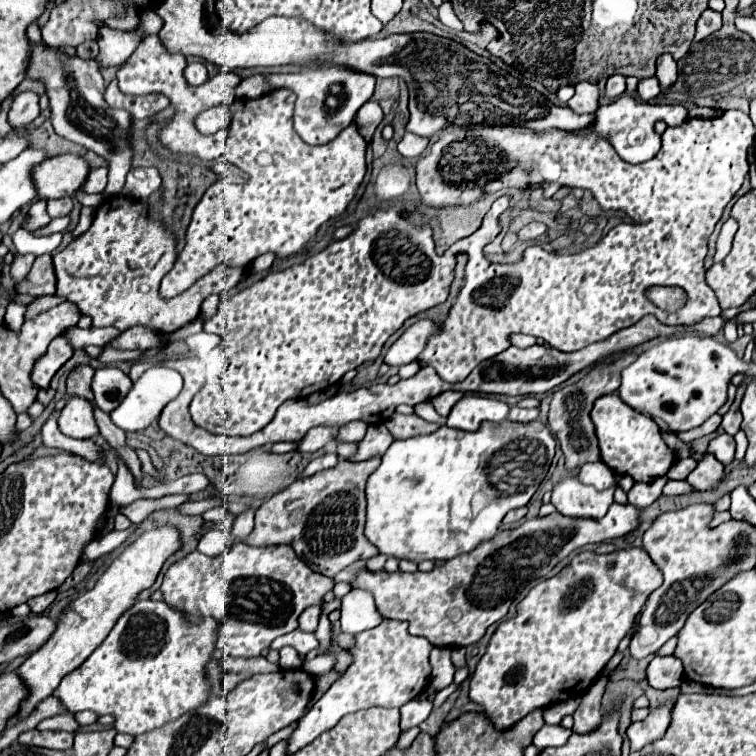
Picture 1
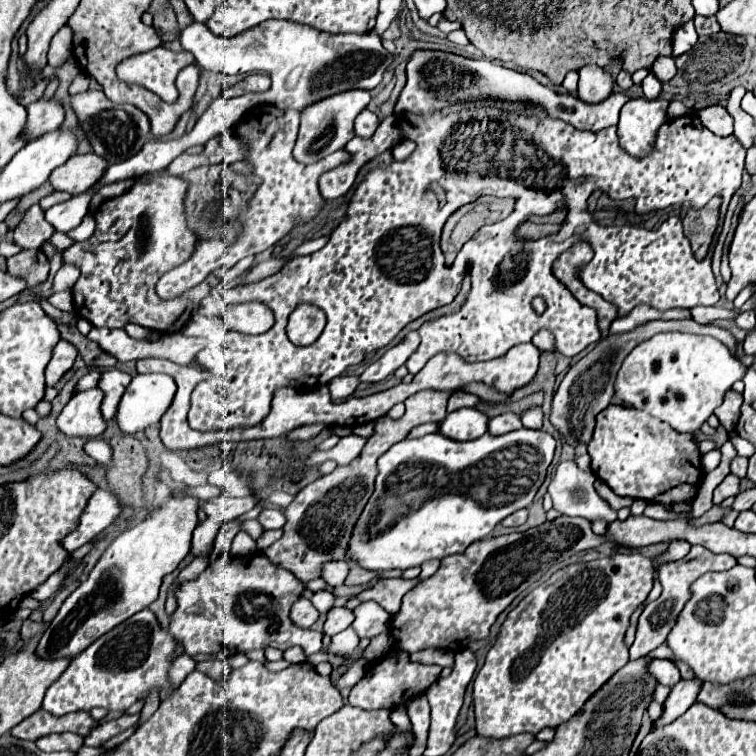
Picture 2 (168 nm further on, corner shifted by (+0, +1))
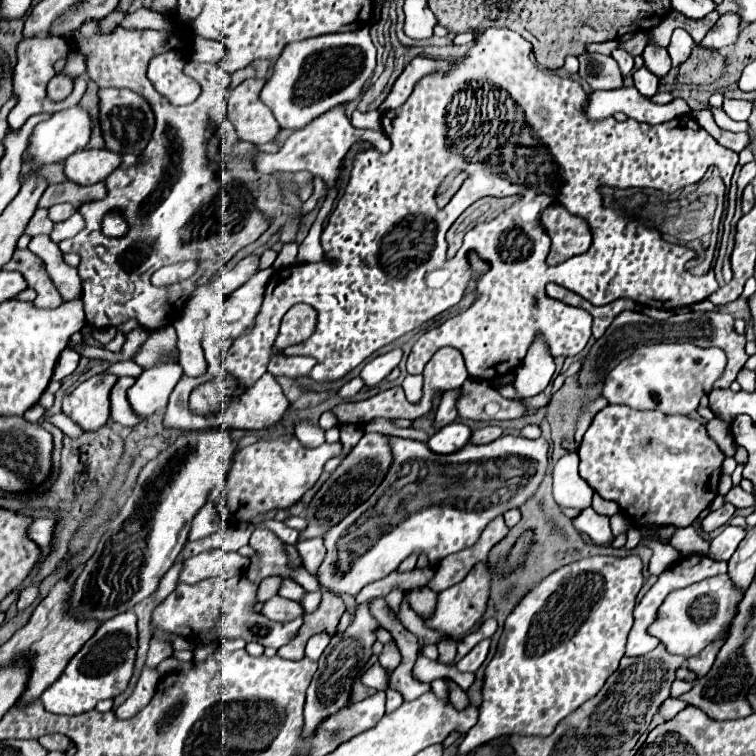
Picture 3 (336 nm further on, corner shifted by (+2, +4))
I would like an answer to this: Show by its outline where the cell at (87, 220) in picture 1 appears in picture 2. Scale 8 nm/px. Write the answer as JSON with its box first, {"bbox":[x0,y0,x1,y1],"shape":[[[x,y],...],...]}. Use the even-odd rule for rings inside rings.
{"bbox":[50,231,74,251],"shape":[[[56,231],[56,233],[50,237],[50,241],[54,243],[54,247],[56,247],[58,251],[64,251],[64,249],[68,249],[68,247],[74,243],[74,239],[70,239],[66,233],[60,233],[60,231]]]}

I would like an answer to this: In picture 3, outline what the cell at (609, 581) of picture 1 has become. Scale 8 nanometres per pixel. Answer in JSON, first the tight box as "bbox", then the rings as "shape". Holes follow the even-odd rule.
{"bbox":[458,556,642,754],"shape":[[[592,556],[562,566],[536,586],[506,618],[500,648],[486,668],[480,718],[464,736],[458,754],[472,754],[478,746],[506,734],[548,736],[562,718],[590,700],[624,656],[626,638],[632,628],[632,610],[642,584],[642,560],[638,556]]]}

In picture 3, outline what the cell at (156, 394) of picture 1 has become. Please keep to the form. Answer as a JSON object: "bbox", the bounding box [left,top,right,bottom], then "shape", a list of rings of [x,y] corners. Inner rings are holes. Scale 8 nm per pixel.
{"bbox":[128,364,182,416],"shape":[[[162,364],[142,372],[136,384],[128,390],[128,400],[138,416],[150,416],[164,410],[168,396],[182,376],[180,364]]]}

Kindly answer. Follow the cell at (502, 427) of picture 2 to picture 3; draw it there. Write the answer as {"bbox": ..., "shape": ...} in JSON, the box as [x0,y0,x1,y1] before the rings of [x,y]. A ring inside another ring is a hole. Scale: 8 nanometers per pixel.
{"bbox":[470,426,502,444],"shape":[[[486,426],[486,428],[480,428],[480,430],[472,432],[470,442],[472,444],[488,444],[488,442],[494,442],[500,436],[502,436],[502,428],[498,428],[498,426]]]}

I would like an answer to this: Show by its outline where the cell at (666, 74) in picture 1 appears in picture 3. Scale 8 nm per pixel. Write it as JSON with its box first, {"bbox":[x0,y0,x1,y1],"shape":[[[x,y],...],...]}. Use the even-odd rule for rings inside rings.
{"bbox":[642,40,670,78],"shape":[[[650,40],[650,44],[642,52],[642,58],[644,58],[644,66],[650,72],[654,72],[658,78],[668,74],[668,70],[670,70],[670,56],[668,56],[666,48],[662,48],[662,46],[658,46],[658,44],[654,44]]]}

